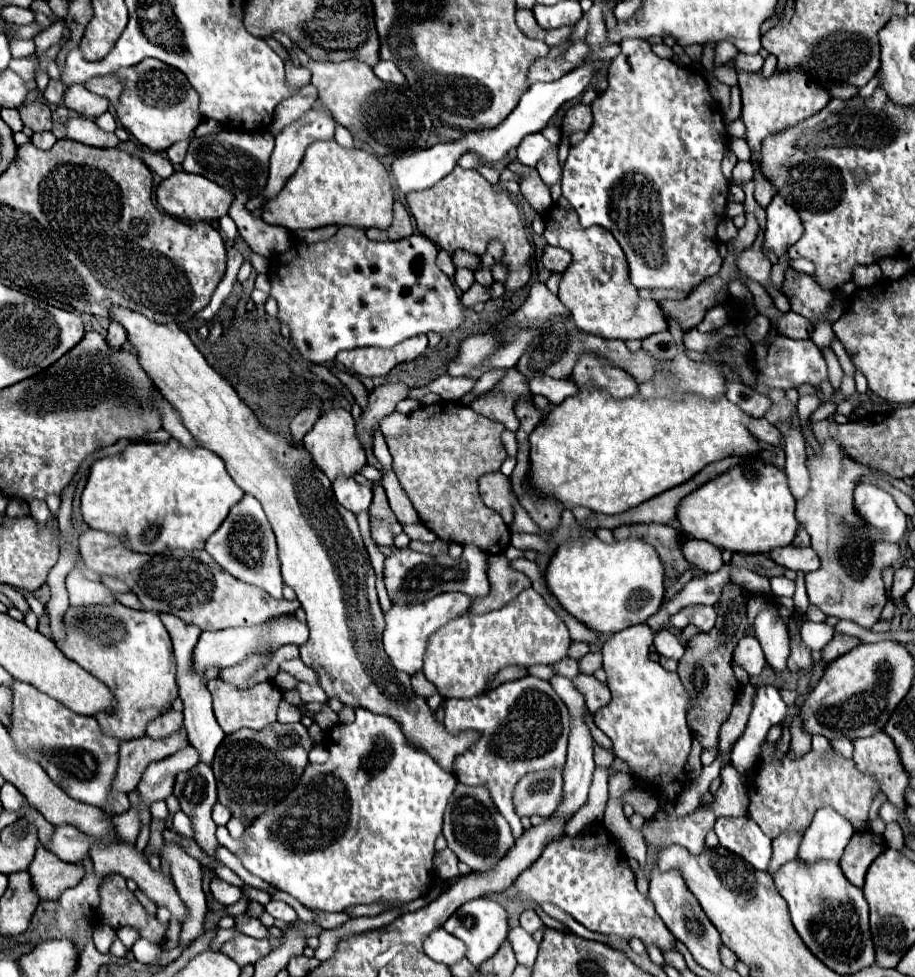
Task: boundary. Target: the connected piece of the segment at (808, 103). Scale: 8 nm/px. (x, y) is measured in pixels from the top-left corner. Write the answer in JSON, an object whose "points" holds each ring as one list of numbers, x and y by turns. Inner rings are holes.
{"points":[[741,71,739,87,743,99,741,121,747,127,745,141,751,147,751,159,755,163,761,163,761,143,765,137,785,131,787,127,793,127,795,123,801,123,803,119,819,113,831,99,829,93,821,85,813,83,803,71,787,71,787,73,775,71,769,79,761,77,759,73]]}

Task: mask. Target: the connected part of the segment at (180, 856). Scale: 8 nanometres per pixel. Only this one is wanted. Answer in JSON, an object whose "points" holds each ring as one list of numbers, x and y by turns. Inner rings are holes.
{"points":[[165,843,163,859,171,865,171,875,175,889,179,891,179,897,183,899,187,907,187,919,181,923,179,933,179,945,189,947,197,937,203,935,203,915,207,913,207,901,205,893,201,889,201,863,193,857,189,857,179,845]]}

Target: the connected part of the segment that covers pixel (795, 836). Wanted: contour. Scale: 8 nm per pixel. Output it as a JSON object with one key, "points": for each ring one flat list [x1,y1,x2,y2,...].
{"points":[[787,831,787,833,779,835,777,839,773,839,773,853,771,853,771,863,769,863,769,873,771,873,771,875,773,875,783,863,793,861,793,859,797,857,801,837,803,837,803,833]]}

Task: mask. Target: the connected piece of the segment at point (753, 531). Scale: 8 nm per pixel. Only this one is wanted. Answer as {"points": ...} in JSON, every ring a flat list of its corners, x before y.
{"points":[[759,457,745,459,687,495,687,499,679,503,677,521,689,537,709,541,733,553,767,553,775,547,785,547,793,541,799,527,787,475,775,465,763,463]]}

